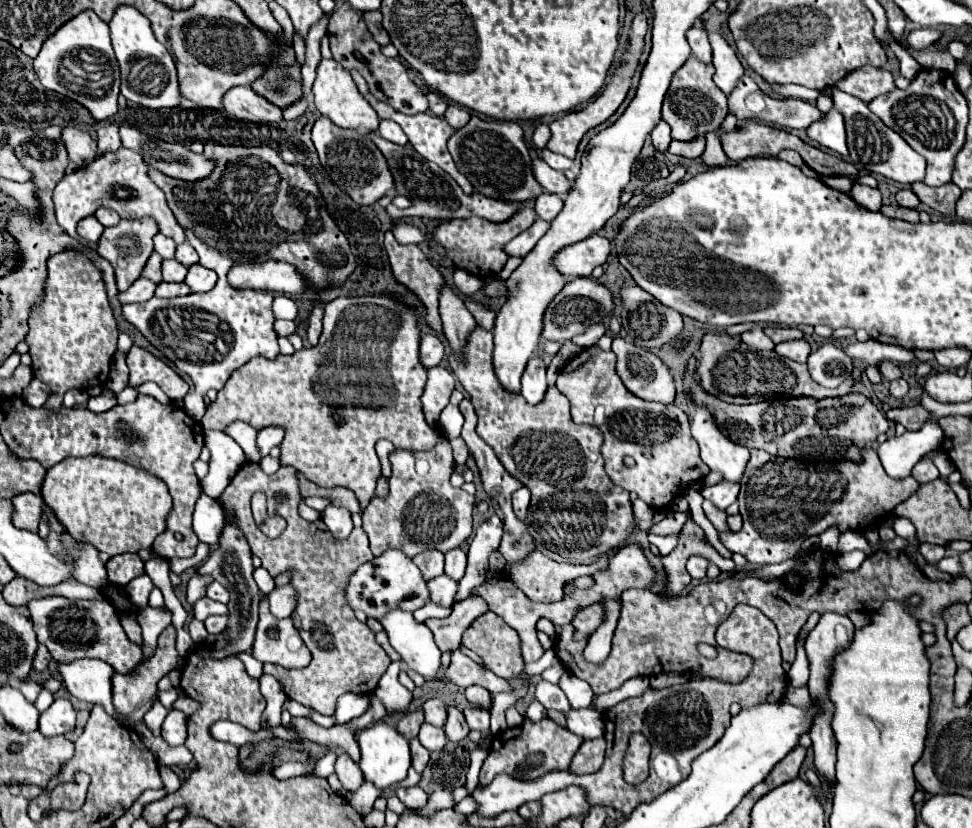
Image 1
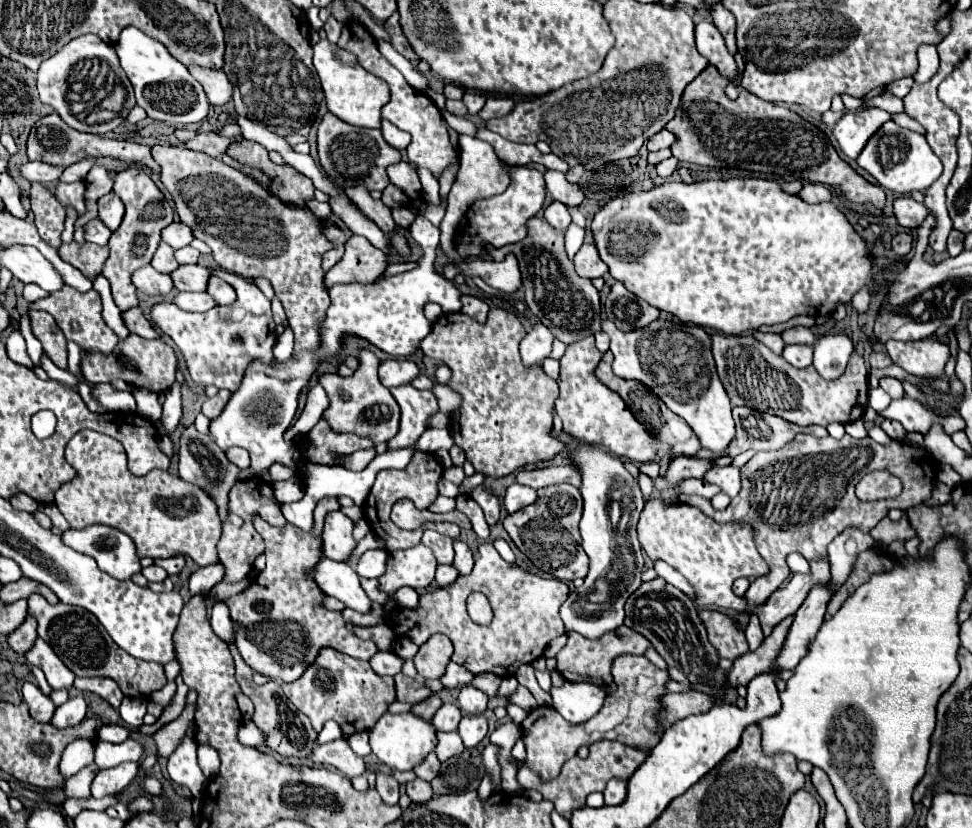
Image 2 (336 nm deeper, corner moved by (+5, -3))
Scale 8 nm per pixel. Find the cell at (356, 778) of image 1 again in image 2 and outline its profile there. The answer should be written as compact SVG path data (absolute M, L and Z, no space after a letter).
M337 739L337 741L325 743L325 745L317 745L317 747L313 749L311 759L313 759L315 763L331 765L331 767L339 769L339 771L341 771L343 775L347 775L349 779L359 777L359 775L363 775L363 771L365 771L365 761L351 751L351 747L347 745L345 739Z

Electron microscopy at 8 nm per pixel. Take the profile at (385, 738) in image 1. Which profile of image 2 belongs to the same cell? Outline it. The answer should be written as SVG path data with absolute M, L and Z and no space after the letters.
M385 713L369 731L369 745L371 745L373 755L393 771L395 769L397 771L411 771L413 767L421 765L425 755L429 751L433 751L435 743L437 743L435 727L429 721L415 717L413 713L401 713L401 715Z

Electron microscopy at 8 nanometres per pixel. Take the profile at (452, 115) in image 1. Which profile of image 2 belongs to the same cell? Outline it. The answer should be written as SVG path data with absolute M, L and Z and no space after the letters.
M467 91L465 95L463 95L463 103L465 103L465 107L467 107L467 111L469 111L469 115L477 115L479 111L481 111L481 107L485 105L485 95L483 93L477 93L477 91Z

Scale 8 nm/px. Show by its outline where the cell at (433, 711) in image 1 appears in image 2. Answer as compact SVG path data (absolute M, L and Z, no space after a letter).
M443 703L439 711L433 715L431 723L437 727L437 731L455 731L459 719L461 719L459 707L453 703Z

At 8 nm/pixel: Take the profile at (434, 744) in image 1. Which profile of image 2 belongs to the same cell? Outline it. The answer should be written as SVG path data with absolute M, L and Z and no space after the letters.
M437 731L437 745L435 745L435 753L439 757L439 761L447 761L453 755L459 755L463 751L463 743L461 737L453 731L453 733L441 733Z

